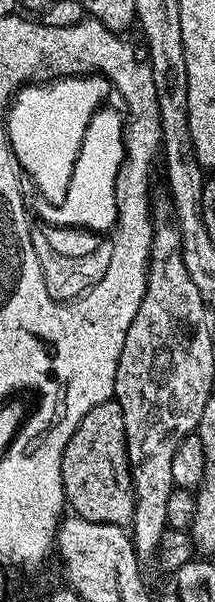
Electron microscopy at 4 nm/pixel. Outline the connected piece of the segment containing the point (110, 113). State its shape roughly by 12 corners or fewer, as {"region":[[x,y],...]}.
{"region":[[122,111],[91,116],[77,170],[42,223],[116,227],[115,180],[125,159]]}

